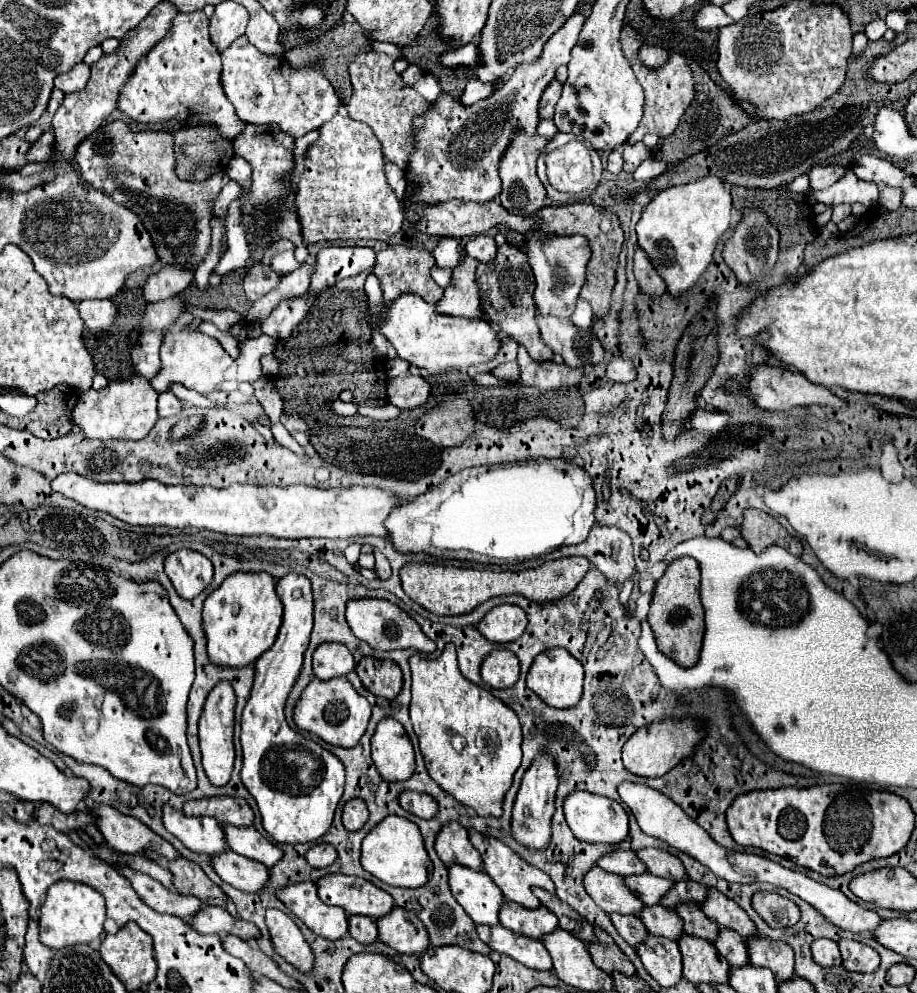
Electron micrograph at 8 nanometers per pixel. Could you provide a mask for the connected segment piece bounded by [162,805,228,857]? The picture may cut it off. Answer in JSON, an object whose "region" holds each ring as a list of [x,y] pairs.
{"region":[[[164,805],[162,821],[164,827],[194,853],[216,857],[228,849],[224,829],[212,817],[186,817],[182,811]]]}

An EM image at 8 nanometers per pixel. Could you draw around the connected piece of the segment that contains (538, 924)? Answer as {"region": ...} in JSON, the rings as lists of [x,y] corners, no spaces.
{"region":[[[504,899],[500,909],[500,925],[518,935],[542,941],[542,935],[548,935],[550,931],[558,929],[558,919],[546,907],[526,909],[518,903]]]}

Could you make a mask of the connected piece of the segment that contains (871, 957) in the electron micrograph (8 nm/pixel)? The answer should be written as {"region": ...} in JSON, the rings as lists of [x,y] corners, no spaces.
{"region":[[[846,939],[838,941],[838,945],[840,945],[844,969],[858,971],[858,973],[872,973],[878,969],[880,955],[872,947],[858,941],[846,941]]]}

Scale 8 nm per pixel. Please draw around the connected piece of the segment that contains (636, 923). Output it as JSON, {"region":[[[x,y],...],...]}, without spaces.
{"region":[[[610,915],[614,927],[618,929],[618,933],[622,935],[622,939],[630,945],[630,947],[638,947],[638,943],[642,943],[642,939],[646,939],[646,927],[642,925],[642,921],[634,915]]]}

